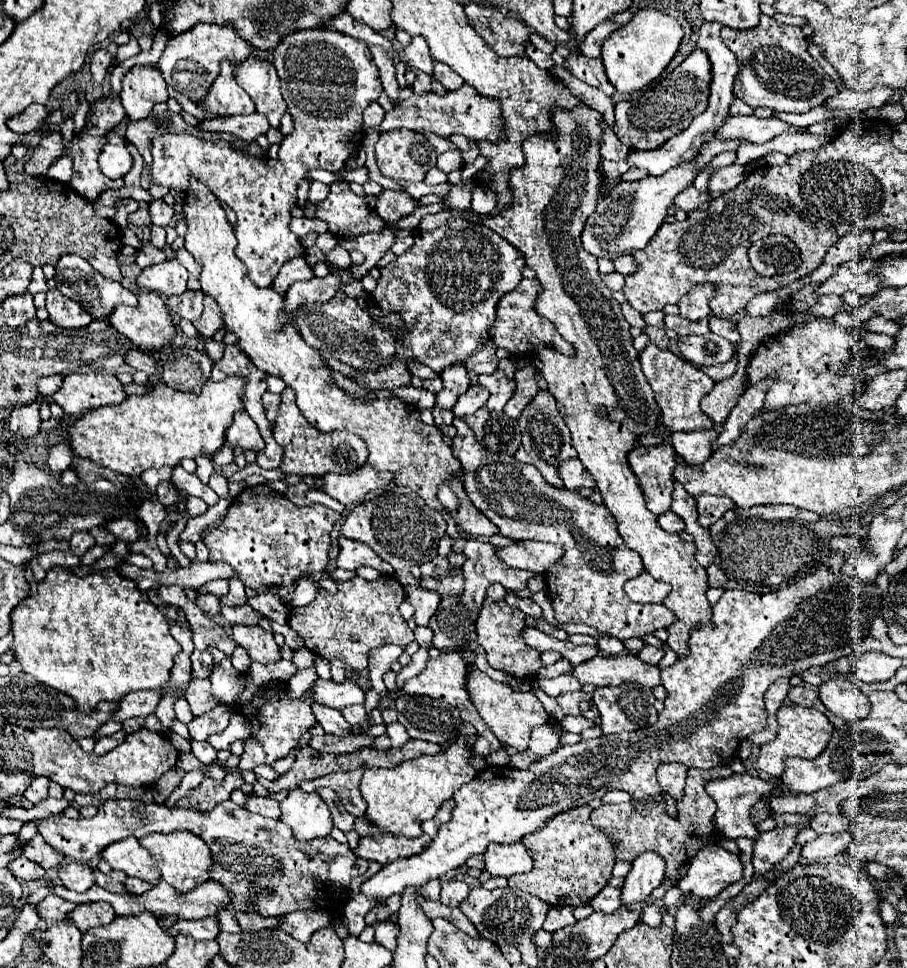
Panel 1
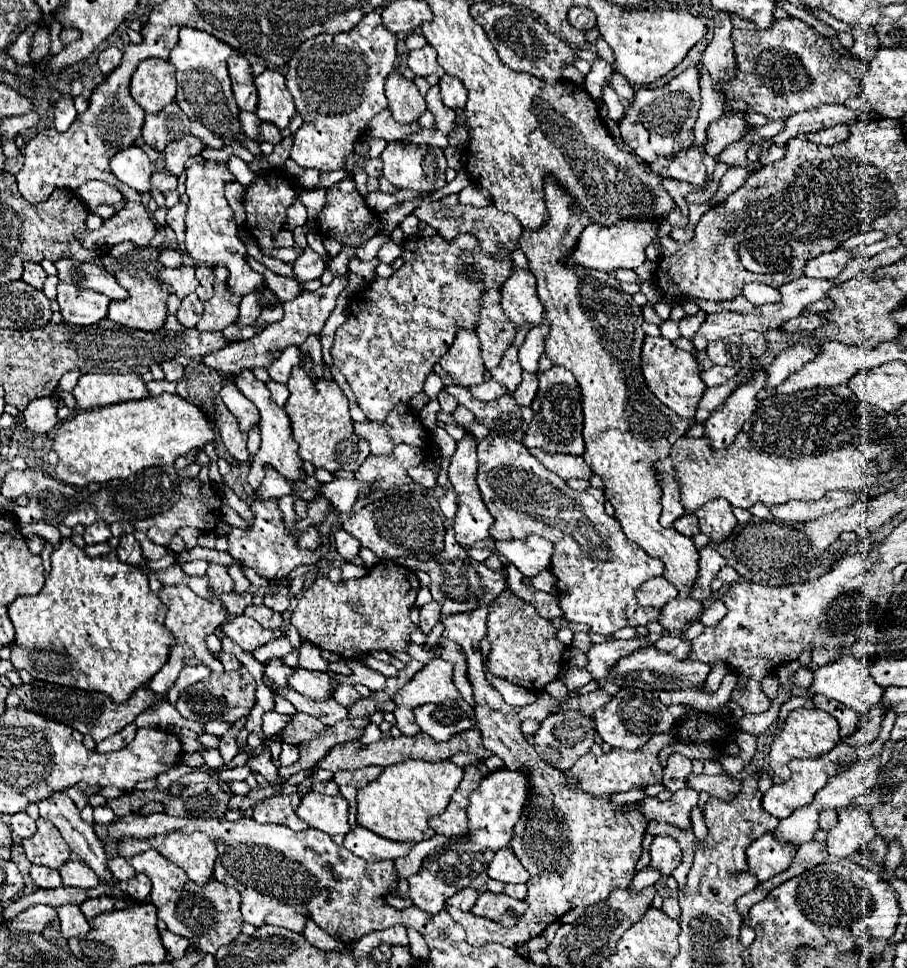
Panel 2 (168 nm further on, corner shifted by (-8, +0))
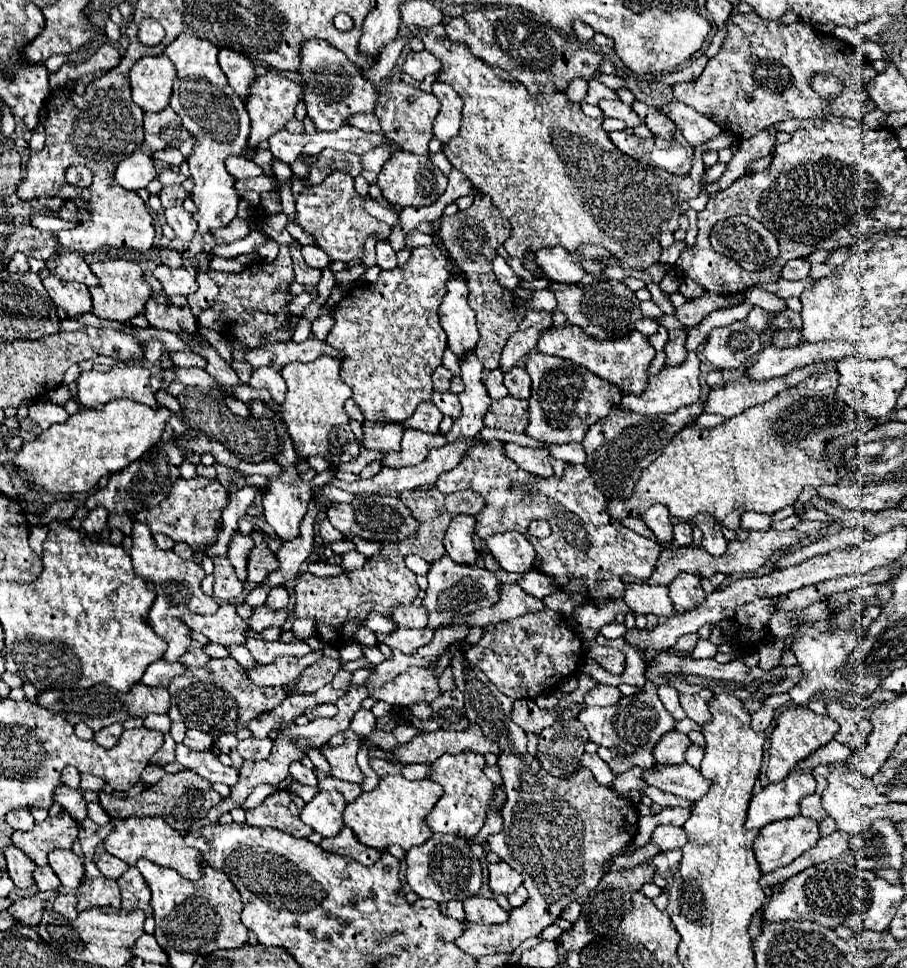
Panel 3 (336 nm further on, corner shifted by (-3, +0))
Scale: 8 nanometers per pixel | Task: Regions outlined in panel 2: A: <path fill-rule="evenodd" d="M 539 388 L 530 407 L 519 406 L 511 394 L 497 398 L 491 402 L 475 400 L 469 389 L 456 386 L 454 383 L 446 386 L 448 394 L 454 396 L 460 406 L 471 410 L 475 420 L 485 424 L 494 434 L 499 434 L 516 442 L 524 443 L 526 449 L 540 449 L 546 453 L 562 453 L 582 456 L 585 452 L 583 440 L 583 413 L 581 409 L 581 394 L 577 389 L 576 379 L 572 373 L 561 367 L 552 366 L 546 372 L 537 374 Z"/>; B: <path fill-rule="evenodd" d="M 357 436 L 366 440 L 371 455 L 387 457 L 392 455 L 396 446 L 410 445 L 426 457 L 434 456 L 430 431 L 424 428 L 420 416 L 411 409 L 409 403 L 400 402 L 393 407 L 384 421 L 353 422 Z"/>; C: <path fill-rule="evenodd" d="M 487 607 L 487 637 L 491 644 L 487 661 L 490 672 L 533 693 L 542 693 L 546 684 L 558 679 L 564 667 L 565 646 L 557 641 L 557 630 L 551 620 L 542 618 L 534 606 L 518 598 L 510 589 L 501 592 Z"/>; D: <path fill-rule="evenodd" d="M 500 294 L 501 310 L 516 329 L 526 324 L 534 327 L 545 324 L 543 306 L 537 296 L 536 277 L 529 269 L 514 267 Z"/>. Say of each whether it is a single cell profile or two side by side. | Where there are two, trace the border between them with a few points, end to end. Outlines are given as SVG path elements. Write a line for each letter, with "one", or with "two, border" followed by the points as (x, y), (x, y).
A: two, border (528, 407), (532, 410), (531, 421), (521, 440)
B: one
C: one
D: one

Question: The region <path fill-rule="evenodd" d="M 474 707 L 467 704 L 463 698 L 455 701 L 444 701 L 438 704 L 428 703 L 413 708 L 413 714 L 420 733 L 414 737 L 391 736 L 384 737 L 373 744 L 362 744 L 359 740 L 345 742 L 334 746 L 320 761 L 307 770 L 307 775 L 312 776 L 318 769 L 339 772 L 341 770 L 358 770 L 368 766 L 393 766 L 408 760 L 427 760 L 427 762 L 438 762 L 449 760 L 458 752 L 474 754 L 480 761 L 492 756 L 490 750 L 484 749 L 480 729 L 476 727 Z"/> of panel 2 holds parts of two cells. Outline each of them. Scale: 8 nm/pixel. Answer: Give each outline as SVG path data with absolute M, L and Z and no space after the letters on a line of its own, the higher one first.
M463 698L428 703L413 708L413 714L420 733L428 734L436 742L448 741L453 734L459 734L476 727L474 707Z
M478 727L470 728L459 734L453 734L448 741L436 742L429 738L428 734L419 733L414 737L399 736L393 738L391 736L384 737L379 742L373 744L362 744L359 740L345 742L334 746L328 753L321 758L320 761L307 770L307 775L312 776L318 769L329 770L330 772L339 772L341 770L358 770L368 766L393 766L394 764L401 764L408 760L427 760L427 762L438 762L441 760L449 760L451 756L458 754L458 752L466 752L474 754L480 761L485 761L486 758L492 756L490 750L484 749L480 729Z

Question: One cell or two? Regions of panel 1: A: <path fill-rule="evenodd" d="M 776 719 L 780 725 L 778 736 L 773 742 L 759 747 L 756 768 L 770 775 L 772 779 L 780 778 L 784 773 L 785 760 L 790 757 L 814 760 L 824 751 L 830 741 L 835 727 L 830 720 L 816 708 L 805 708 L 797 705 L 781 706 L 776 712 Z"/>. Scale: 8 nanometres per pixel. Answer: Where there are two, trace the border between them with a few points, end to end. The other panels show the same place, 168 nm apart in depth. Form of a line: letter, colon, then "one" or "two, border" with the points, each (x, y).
A: one

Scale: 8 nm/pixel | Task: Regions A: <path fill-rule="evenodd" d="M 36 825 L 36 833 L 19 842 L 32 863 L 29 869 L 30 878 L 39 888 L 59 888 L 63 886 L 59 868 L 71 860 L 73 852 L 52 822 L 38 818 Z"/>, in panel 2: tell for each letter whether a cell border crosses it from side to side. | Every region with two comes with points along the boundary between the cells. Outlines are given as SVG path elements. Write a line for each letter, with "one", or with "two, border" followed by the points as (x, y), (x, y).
A: two, border (32, 865), (36, 863), (58, 869)

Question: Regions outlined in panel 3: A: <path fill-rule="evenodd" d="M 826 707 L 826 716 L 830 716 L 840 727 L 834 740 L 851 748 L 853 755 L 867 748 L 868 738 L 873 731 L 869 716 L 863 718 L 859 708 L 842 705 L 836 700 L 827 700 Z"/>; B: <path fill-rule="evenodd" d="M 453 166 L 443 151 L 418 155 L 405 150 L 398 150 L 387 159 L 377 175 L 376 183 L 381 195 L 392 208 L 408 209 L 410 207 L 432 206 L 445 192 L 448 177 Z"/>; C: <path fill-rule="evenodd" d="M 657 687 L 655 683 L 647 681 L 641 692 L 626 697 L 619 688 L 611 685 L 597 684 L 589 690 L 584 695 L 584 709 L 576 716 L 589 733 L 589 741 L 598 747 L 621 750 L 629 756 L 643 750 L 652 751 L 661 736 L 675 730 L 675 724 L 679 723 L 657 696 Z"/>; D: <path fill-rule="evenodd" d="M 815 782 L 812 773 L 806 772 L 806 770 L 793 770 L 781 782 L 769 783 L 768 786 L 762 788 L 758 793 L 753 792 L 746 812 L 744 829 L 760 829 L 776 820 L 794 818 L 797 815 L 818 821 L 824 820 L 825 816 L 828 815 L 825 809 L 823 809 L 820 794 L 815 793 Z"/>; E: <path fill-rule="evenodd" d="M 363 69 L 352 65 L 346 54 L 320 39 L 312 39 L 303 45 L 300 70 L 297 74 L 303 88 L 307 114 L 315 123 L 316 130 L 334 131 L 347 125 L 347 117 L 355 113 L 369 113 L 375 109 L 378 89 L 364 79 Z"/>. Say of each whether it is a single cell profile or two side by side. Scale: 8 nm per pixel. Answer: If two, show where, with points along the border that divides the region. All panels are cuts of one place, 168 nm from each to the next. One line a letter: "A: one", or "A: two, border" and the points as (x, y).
A: one
B: two, border (428, 155), (430, 162), (446, 176)
C: two, border (623, 697), (615, 705), (584, 707)
D: two, border (814, 793), (808, 793), (800, 800), (798, 804), (800, 814)
E: one

